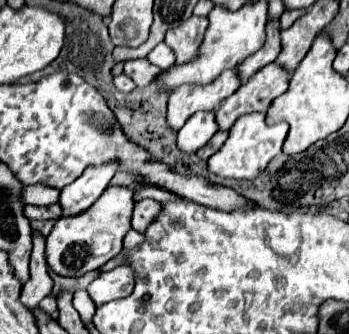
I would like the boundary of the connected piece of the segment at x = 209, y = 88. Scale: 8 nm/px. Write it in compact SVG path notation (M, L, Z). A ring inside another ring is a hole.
M230 68L210 84L184 84L176 88L168 100L168 124L180 130L196 110L216 110L216 106L234 94L240 84L238 70Z

